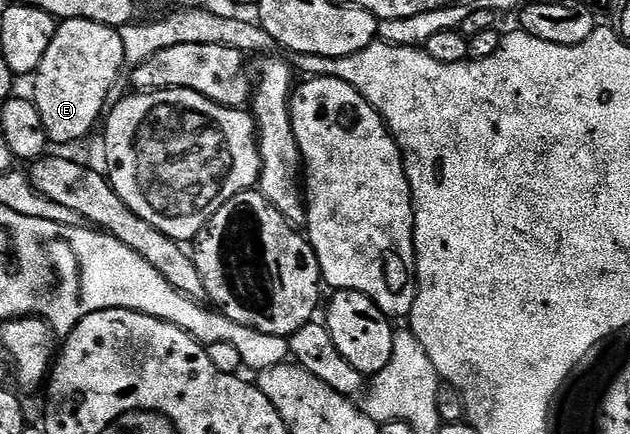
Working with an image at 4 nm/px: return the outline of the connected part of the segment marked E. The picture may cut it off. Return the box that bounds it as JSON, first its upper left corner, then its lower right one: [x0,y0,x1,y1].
[31,17,125,146]

